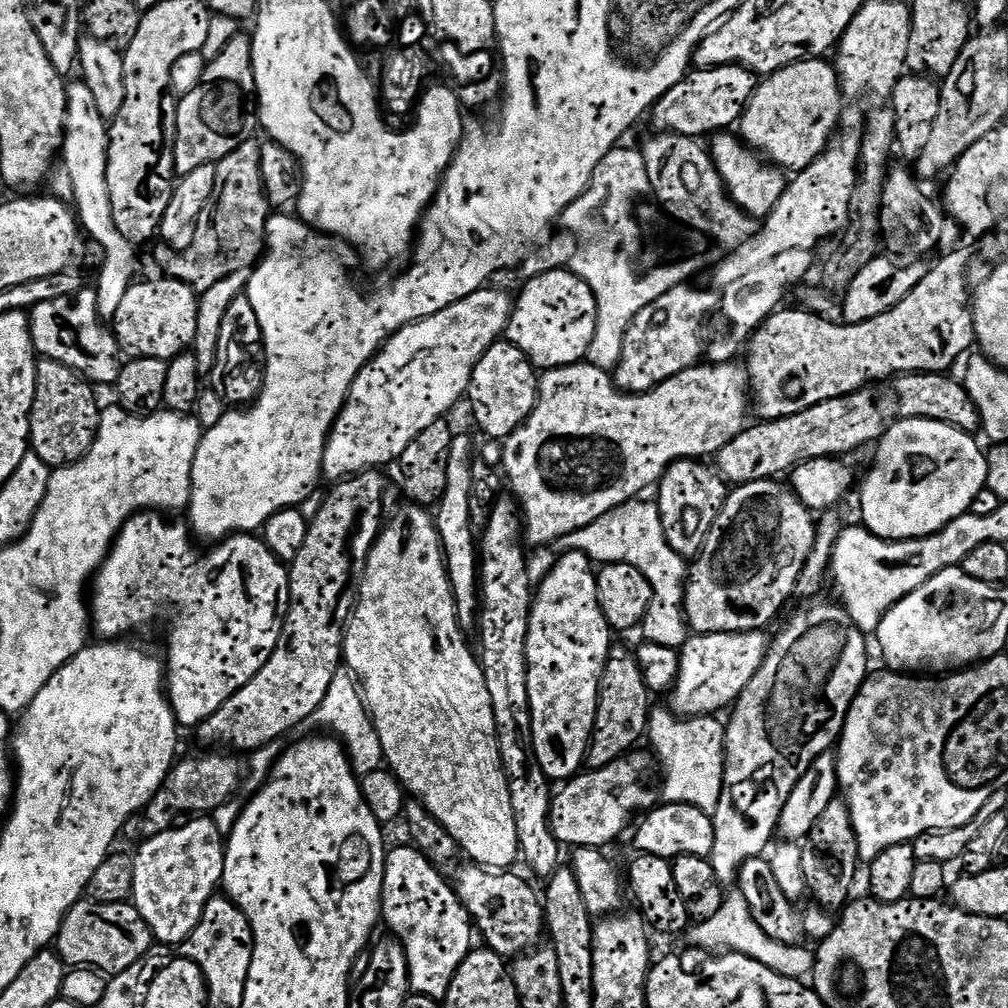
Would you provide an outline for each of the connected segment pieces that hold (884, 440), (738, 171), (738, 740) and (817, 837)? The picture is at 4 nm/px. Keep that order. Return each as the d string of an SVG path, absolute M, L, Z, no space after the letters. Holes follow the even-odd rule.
M922 417L900 418L889 424L879 437L876 461L860 488L860 516L863 527L883 540L913 540L947 528L954 518L965 515L968 508L985 491L988 458L985 449L976 445L975 435L944 421Z
M724 130L711 137L710 153L719 179L724 181L727 195L741 211L755 218L767 217L782 198L786 185L785 173L761 159L739 135L731 136L730 133Z
M839 603L833 604L812 604L805 612L796 612L788 620L788 625L781 630L776 636L776 641L771 641L768 654L764 657L762 666L758 670L758 674L754 674L754 678L750 678L750 682L746 686L746 690L742 690L742 694L734 707L731 709L732 717L726 720L726 741L724 743L724 776L722 783L722 791L719 793L719 799L716 801L714 815L711 817L713 824L713 832L716 835L713 842L713 850L710 855L712 868L716 872L717 880L727 882L728 879L735 877L739 873L742 865L748 860L757 859L761 855L760 851L767 846L768 843L777 835L779 826L779 816L782 814L783 807L786 806L786 800L790 797L791 791L798 785L800 779L809 772L813 767L815 760L827 750L833 747L834 742L839 741L844 723L847 720L847 714L851 709L856 695L859 693L860 687L863 685L864 679L870 672L868 667L868 644L865 633L861 632L855 624L852 623L852 617Z
M837 796L826 806L826 810L813 826L804 846L803 868L807 886L819 907L843 909L852 890L856 866L860 864L859 850L848 806L843 797ZM828 868L839 868L837 871ZM844 905L844 906L843 906Z

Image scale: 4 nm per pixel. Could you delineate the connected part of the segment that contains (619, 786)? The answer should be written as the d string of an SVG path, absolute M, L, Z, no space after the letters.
M633 750L627 756L621 756L619 760L610 762L604 768L595 770L584 770L572 777L563 785L560 793L558 791L552 796L551 830L561 845L572 844L573 849L578 848L599 848L603 849L604 844L616 840L624 832L624 827L632 820L635 812L647 813L658 804L656 792L652 787L658 784L658 760L650 751L640 752Z

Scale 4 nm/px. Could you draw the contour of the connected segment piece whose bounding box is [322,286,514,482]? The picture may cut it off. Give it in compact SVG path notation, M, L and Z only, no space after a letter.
M485 286L479 288L474 294L462 298L450 306L446 306L446 310L438 310L438 314L430 314L430 318L422 318L418 322L406 325L405 328L394 333L394 335L380 347L380 351L376 353L372 361L354 378L354 382L348 391L348 400L344 404L344 409L336 415L336 421L333 422L332 430L328 433L328 441L324 447L324 467L322 469L322 476L325 481L345 481L369 470L383 469L383 464L388 464L391 460L399 461L401 457L403 457L404 452L415 445L418 434L432 430L432 427L434 427L460 399L462 401L465 399L468 385L472 382L474 366L480 361L482 354L486 354L488 349L505 335L508 319L512 316L514 307L513 297L511 295L508 297L506 293L499 292L498 289L492 287L493 286Z

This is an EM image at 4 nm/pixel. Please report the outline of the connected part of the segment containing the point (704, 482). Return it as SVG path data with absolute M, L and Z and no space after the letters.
M675 460L660 477L658 491L660 497L655 497L654 503L660 508L660 517L666 538L672 549L685 561L691 562L700 555L700 547L708 537L716 515L724 506L724 497L730 488L727 483L712 469L695 460Z

